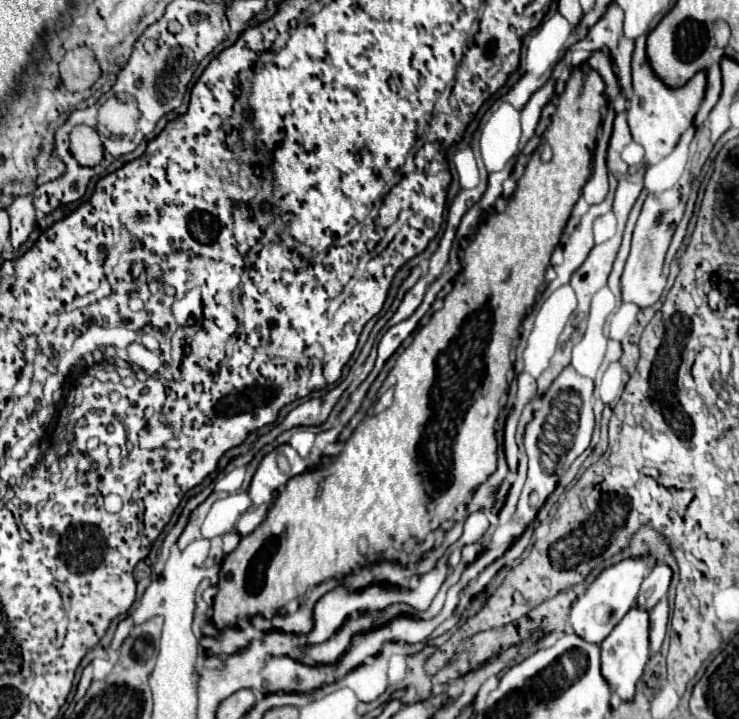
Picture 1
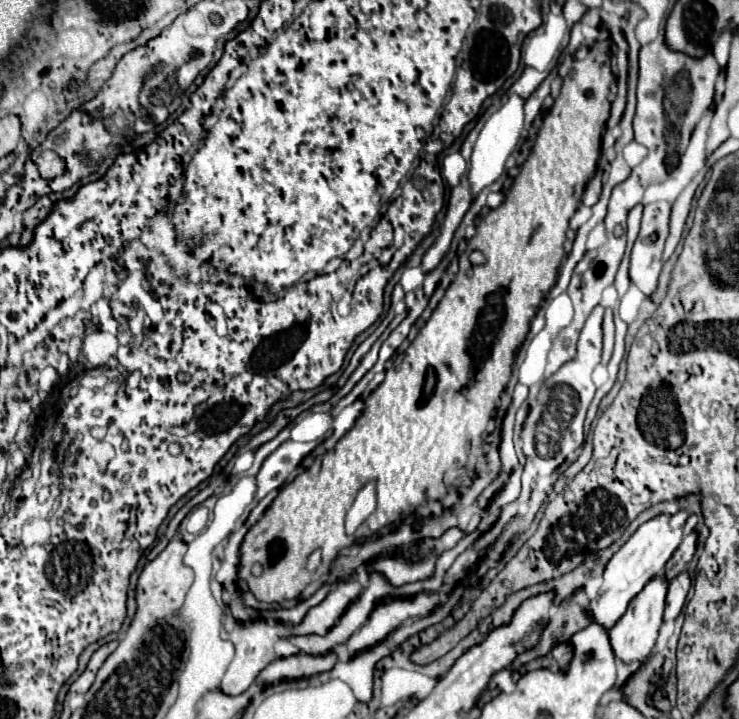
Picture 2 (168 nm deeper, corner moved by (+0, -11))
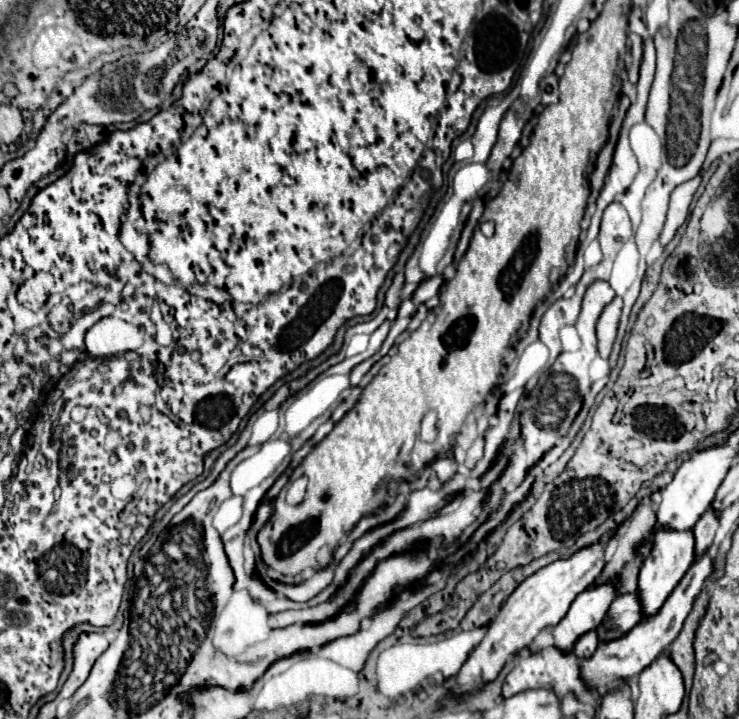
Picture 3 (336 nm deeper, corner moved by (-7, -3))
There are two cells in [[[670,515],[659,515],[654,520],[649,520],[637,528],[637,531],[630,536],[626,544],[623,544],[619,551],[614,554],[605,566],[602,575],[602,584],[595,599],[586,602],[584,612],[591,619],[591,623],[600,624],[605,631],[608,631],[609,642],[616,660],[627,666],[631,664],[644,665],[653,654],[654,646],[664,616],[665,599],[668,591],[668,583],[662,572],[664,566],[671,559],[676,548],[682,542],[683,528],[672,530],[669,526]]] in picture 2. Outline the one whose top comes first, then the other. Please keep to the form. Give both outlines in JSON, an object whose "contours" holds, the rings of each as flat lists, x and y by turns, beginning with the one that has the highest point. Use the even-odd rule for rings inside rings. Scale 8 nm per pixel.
{"contours":[[[659,515,637,528,626,544,614,554,605,566,602,584,595,599,586,602,584,612,591,623,600,624,605,631,613,628,615,623,624,616,629,603,653,577,664,572,664,566,671,559,676,548,682,542,683,528,672,530,669,526,670,515]],[[662,574,653,577,646,586,638,592,637,596,629,603,624,616,615,623,613,628,608,630,609,642,616,660,627,666,631,664,644,665,653,654,654,646,664,616,665,599,668,591,668,583]]]}

